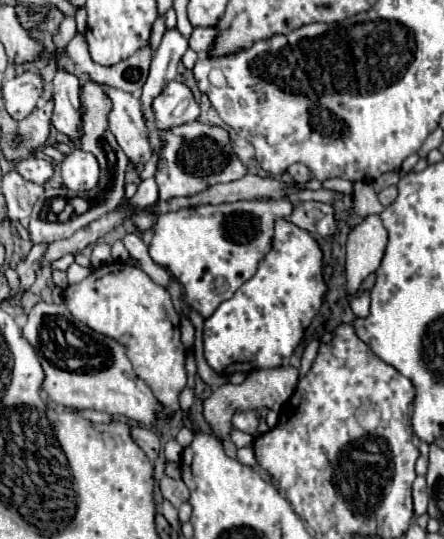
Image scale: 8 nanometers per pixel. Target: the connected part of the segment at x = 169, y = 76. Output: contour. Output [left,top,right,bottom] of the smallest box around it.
[142,29,188,121]

